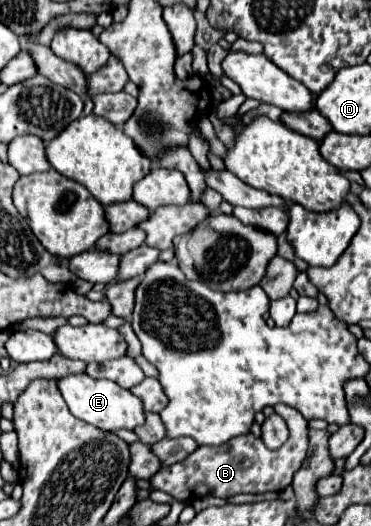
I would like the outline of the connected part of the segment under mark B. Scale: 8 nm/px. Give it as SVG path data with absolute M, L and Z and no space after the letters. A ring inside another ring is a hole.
M286 404L274 406L274 412L282 416L290 428L290 440L278 450L266 450L262 442L246 442L246 436L238 436L238 440L230 440L230 444L222 446L198 446L196 452L192 452L186 460L164 466L158 470L156 476L152 476L152 488L164 490L172 494L178 500L192 500L198 496L218 496L228 498L240 492L270 492L270 490L284 490L288 484L292 484L294 474L302 468L304 460L310 454L310 428L308 420L294 408Z

